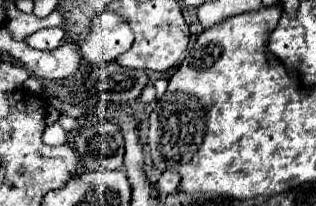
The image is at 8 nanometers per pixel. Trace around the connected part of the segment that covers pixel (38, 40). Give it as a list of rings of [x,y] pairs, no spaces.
[[[45,28],[45,30],[31,34],[25,42],[37,50],[55,50],[57,46],[61,46],[63,36],[65,36],[63,28]]]

